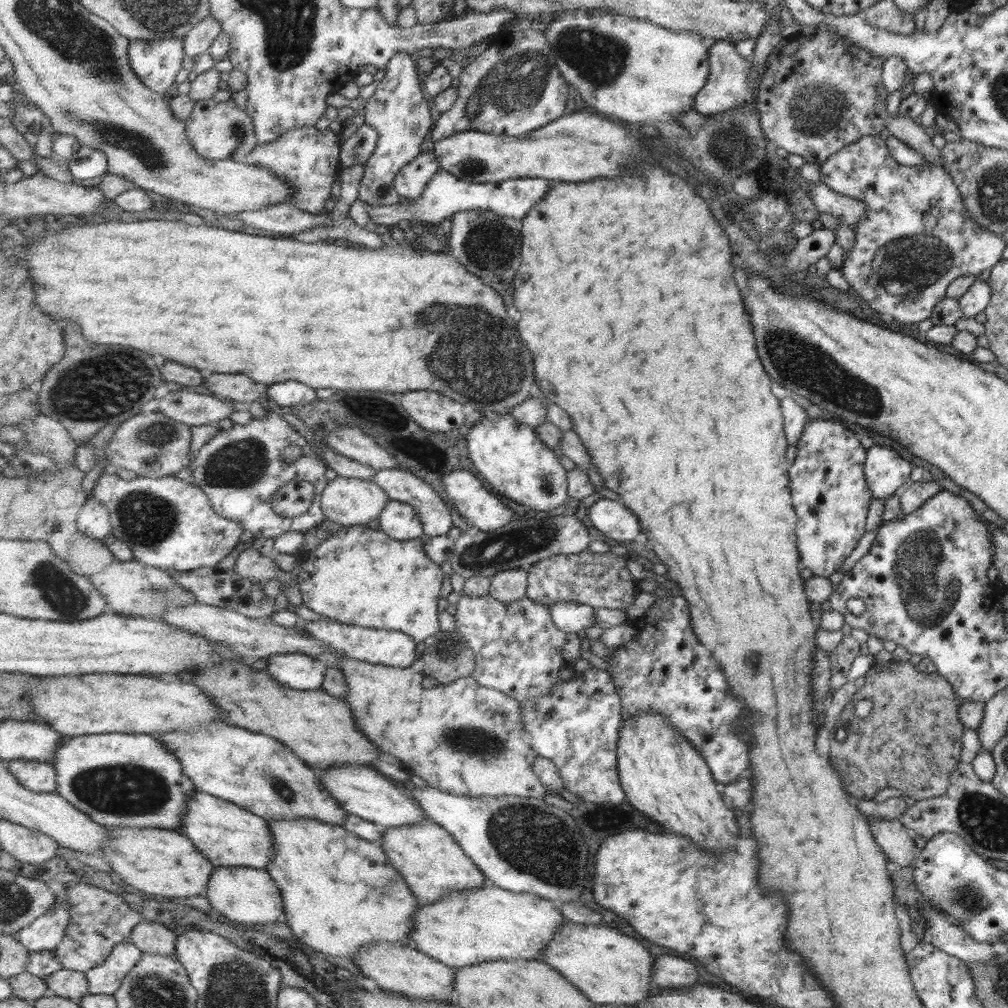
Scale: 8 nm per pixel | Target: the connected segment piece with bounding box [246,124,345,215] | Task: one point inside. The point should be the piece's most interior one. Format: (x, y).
(308, 158)

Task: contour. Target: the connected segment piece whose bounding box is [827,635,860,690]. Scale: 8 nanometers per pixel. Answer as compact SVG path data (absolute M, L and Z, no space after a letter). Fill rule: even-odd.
M843 635L839 644L827 653L829 657L828 667L830 668L828 685L834 690L849 681L847 670L849 670L853 658L860 654L858 642L849 635Z

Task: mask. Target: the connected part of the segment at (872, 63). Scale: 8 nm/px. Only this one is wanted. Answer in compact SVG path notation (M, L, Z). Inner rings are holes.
M793 22L791 26L779 26L779 33L781 33L781 40L775 44L775 47L771 49L771 52L767 56L765 72L762 74L760 83L758 84L757 100L754 105L758 112L759 124L762 127L762 134L764 138L767 138L773 146L777 146L788 153L797 154L804 158L805 163L818 164L822 163L828 156L831 156L834 152L837 152L843 146L851 144L859 138L865 136L876 136L879 135L882 130L885 121L891 118L892 115L887 113L885 110L885 97L886 90L883 84L881 84L881 70L883 59L877 58L870 52L857 48L849 43L845 38L837 36L833 30L825 28L825 26L803 26L799 22Z

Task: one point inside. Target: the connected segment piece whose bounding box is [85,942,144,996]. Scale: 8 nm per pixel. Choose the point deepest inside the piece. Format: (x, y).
(106, 979)

